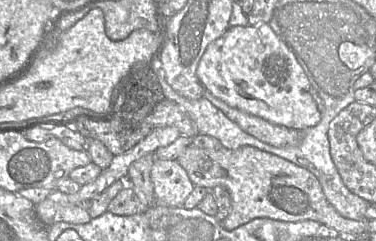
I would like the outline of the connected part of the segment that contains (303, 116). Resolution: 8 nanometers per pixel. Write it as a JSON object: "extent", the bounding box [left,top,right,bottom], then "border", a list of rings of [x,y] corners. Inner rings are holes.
{"extent":[196,24,321,131],"border":[[[269,24],[229,27],[207,47],[196,73],[214,97],[274,125],[304,131],[321,120],[303,68]]]}

